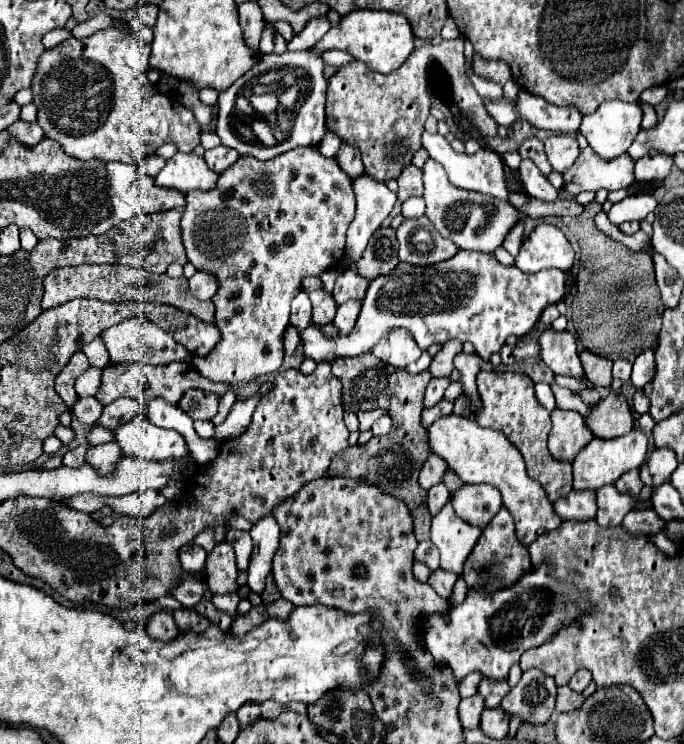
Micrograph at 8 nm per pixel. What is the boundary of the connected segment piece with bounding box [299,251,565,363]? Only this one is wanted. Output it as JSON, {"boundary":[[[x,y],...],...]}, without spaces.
{"boundary":[[[459,251],[455,257],[443,263],[437,263],[437,265],[429,265],[429,267],[415,267],[409,263],[399,263],[389,275],[381,275],[373,279],[363,299],[357,325],[349,333],[349,337],[339,337],[339,333],[329,337],[317,325],[309,325],[307,329],[299,333],[299,337],[301,337],[305,357],[315,359],[317,363],[333,361],[339,355],[355,357],[355,355],[367,353],[385,333],[389,333],[389,329],[399,329],[399,327],[407,329],[421,349],[427,349],[433,343],[445,343],[447,339],[459,339],[459,341],[471,341],[475,345],[477,355],[481,355],[483,359],[489,359],[491,353],[501,349],[501,345],[505,343],[509,335],[523,337],[525,333],[529,333],[531,327],[537,323],[541,311],[547,305],[561,301],[563,295],[565,295],[565,273],[563,271],[545,269],[545,271],[537,271],[529,275],[517,267],[501,265],[491,253]]]}

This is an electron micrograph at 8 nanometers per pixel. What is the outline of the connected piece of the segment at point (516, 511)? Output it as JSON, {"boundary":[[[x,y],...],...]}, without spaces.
{"boundary":[[[455,413],[437,419],[427,427],[429,447],[435,455],[443,457],[451,471],[455,471],[465,483],[491,483],[503,495],[503,505],[511,511],[515,519],[517,539],[523,545],[531,545],[539,535],[553,531],[561,525],[561,517],[555,513],[553,503],[547,499],[543,487],[531,479],[525,471],[523,455],[505,439],[497,429],[483,429],[473,419],[459,417]]]}

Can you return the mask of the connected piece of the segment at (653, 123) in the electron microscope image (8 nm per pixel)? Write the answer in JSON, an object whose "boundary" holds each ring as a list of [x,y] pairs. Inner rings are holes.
{"boundary":[[[643,105],[643,129],[657,127],[657,113],[651,105]]]}

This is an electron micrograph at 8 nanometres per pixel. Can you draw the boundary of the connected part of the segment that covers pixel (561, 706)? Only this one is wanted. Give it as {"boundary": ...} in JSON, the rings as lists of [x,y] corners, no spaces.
{"boundary":[[[559,687],[557,691],[557,711],[573,711],[577,707],[581,707],[585,701],[585,697],[581,693],[571,691],[569,687]]]}

